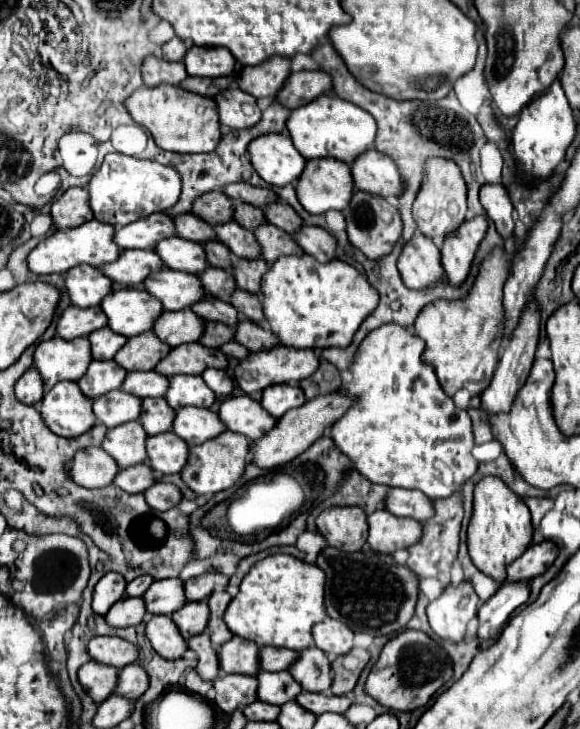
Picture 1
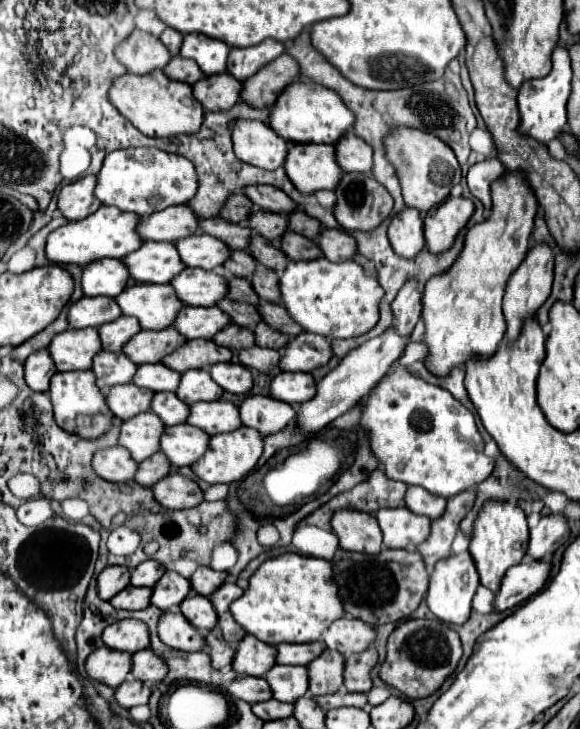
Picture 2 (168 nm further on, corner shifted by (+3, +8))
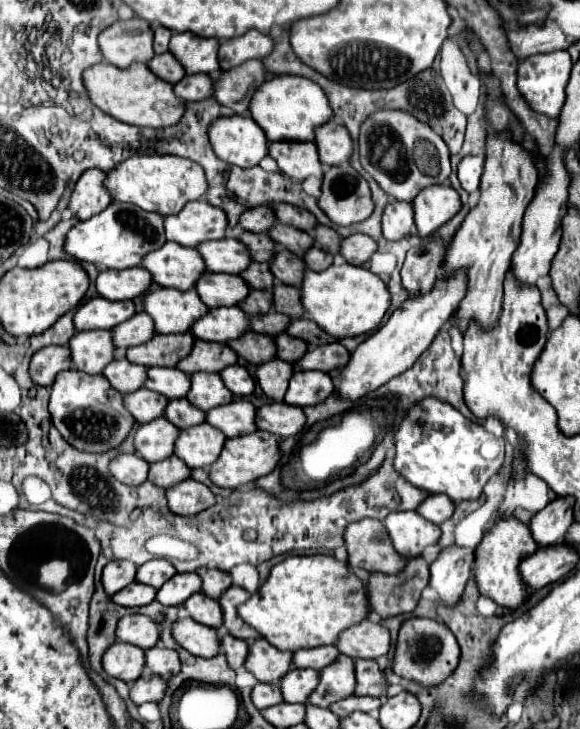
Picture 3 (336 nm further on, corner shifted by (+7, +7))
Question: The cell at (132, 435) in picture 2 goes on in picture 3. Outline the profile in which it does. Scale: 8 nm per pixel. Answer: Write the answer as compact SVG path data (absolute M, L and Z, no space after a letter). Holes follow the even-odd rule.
M156 417L148 423L142 423L134 433L136 455L146 459L148 463L162 461L174 453L176 437L178 429L164 417Z

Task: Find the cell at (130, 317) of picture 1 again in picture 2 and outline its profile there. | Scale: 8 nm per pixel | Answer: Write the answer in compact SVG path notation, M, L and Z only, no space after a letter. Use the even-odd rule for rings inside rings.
M134 284L116 296L116 302L126 316L140 320L142 330L168 328L184 306L170 284Z

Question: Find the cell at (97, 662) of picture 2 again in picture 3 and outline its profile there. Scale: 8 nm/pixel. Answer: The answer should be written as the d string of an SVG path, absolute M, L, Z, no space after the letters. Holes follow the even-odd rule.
M112 643L104 657L102 667L110 677L134 683L144 671L144 651L140 647L130 647L128 643Z

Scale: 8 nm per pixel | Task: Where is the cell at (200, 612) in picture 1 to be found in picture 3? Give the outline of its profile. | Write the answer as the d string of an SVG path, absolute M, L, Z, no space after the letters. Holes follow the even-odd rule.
M194 593L186 603L184 607L188 609L190 617L206 627L220 627L222 625L222 609L218 607L218 601L216 599L210 599L208 595L202 595L202 593Z

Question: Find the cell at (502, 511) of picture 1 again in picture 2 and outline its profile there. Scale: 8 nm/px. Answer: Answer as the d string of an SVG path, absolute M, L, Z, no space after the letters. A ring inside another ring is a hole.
M500 500L486 502L474 522L474 534L470 542L470 554L476 562L480 584L484 584L496 594L506 570L522 562L522 558L526 556L526 546L528 546L526 514L516 504L510 502L500 502Z

